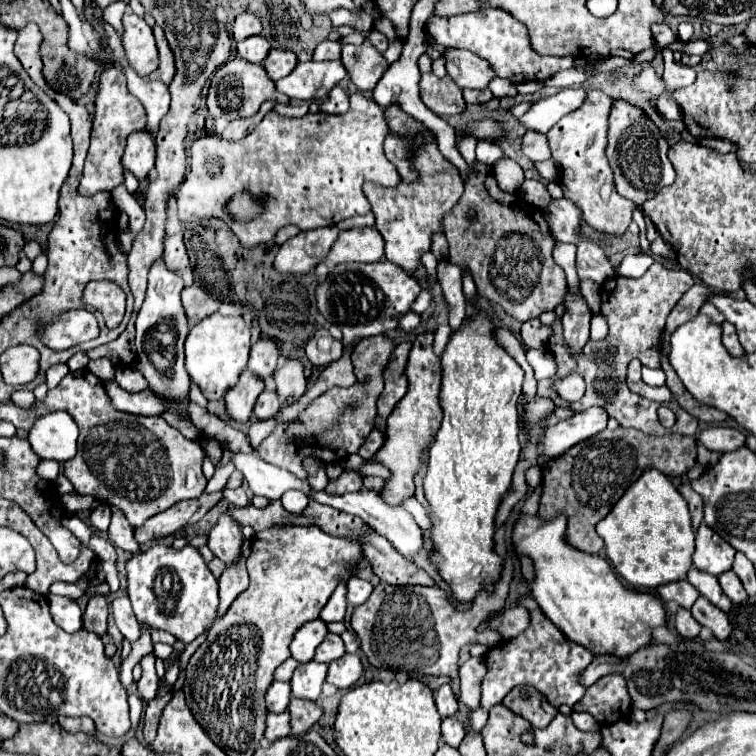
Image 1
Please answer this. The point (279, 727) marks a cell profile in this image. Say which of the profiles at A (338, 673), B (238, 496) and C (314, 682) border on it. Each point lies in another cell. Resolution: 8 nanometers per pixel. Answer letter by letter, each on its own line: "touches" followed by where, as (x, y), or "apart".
A: apart
B: apart
C: apart

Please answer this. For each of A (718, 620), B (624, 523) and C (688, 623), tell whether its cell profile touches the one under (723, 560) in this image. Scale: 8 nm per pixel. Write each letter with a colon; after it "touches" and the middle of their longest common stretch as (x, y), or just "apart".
A: apart
B: touches (694, 549)
C: apart

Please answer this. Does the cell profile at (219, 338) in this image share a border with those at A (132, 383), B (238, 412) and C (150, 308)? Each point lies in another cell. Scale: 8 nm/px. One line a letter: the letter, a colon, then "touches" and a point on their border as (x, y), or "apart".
A: apart
B: touches (235, 384)
C: touches (184, 357)

